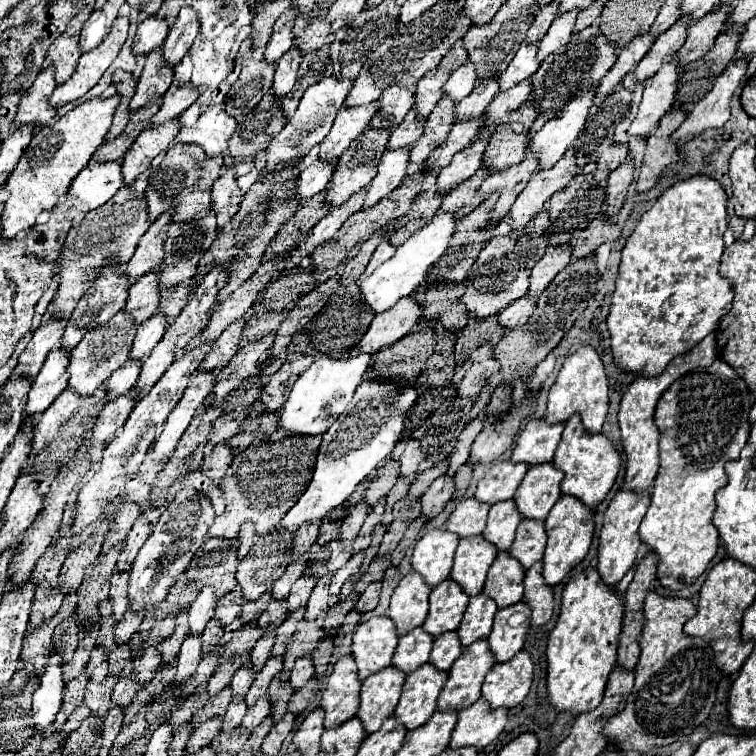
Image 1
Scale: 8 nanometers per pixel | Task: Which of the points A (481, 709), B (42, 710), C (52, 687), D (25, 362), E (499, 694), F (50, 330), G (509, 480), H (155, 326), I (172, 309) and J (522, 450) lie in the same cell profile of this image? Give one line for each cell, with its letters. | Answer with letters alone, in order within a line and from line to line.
A
B C
D F
E
G
H
I
J

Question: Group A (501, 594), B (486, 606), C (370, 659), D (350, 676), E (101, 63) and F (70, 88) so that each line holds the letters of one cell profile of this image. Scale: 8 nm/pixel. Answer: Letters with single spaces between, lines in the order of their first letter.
A
B
C
D
E F

